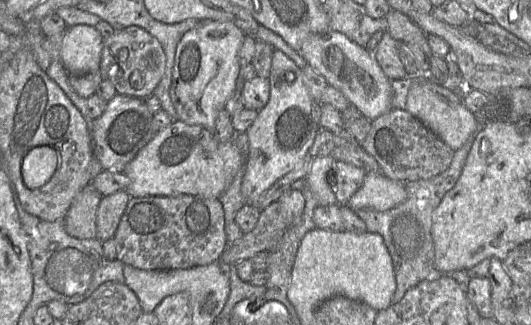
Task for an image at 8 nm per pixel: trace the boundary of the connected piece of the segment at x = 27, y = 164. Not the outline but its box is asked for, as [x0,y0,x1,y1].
[22,146,58,189]

